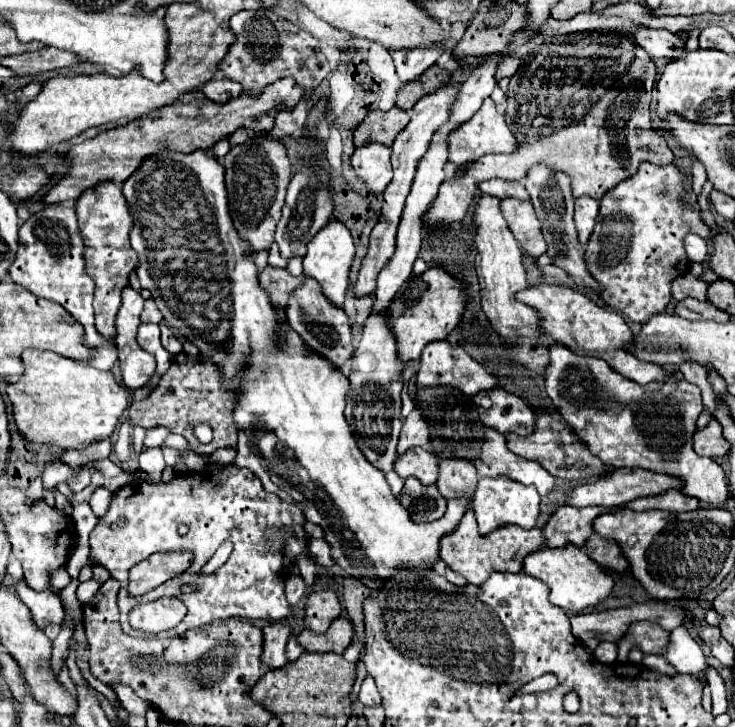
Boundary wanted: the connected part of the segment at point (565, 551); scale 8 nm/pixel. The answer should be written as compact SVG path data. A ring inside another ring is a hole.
M564 546L564 548L544 548L536 554L528 554L524 558L524 574L530 574L534 578L540 578L550 588L550 602L554 606L564 608L570 614L580 612L586 606L598 604L602 598L606 598L612 590L612 576L592 562L584 548L578 546Z

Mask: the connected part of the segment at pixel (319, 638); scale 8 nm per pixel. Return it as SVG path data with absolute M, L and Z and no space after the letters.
M336 618L332 626L324 634L314 634L310 630L304 630L298 634L298 644L304 648L304 652L334 652L342 654L344 648L350 644L354 632L348 618Z

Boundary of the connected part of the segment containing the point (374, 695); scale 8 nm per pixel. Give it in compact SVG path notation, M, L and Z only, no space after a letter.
M366 676L366 678L364 678L358 698L360 698L360 702L362 702L364 706L378 706L378 704L380 704L380 694L378 694L378 690L376 690L376 682L374 682L372 676Z

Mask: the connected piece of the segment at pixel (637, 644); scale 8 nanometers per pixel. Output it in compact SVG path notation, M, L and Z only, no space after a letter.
M634 622L634 626L628 628L628 632L624 634L624 638L620 638L620 642L616 642L618 646L618 660L622 664L628 662L628 652L632 648L640 648L644 654L662 654L666 642L668 642L670 632L666 632L664 628L660 628L654 622Z

